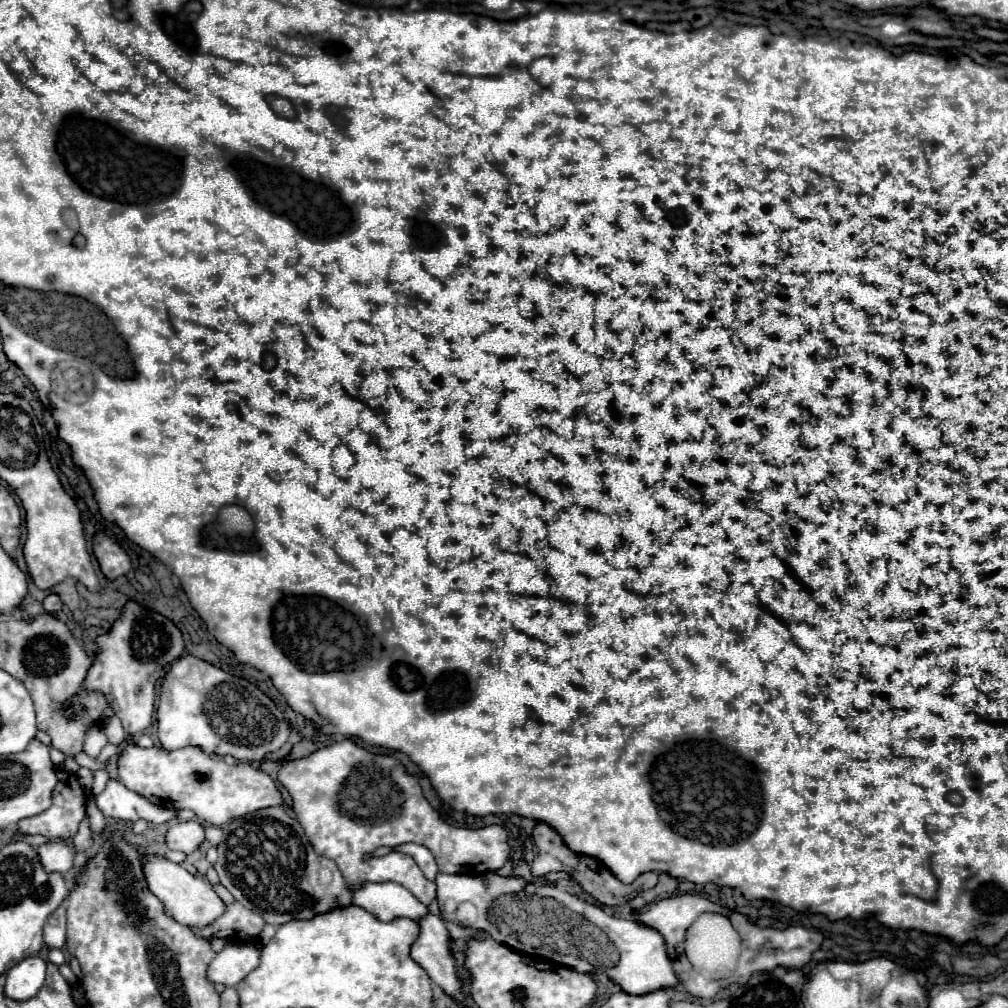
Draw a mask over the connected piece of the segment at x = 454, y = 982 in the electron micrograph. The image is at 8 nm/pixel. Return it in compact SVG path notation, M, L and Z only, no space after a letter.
M426 915L420 921L420 935L412 945L412 959L426 969L430 979L442 987L454 1001L464 1001L462 981L456 971L456 959L450 951L450 933L446 921L438 915Z

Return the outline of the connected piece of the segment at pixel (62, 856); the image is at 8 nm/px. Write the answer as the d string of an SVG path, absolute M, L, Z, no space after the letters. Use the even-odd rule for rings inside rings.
M58 841L42 843L38 847L38 855L40 855L40 861L48 873L52 873L52 871L66 873L72 869L72 863L74 863L72 847L66 843L58 843Z

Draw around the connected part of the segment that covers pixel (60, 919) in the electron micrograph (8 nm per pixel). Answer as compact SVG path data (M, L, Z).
M60 905L44 925L44 945L48 949L62 949L66 945L66 907Z

